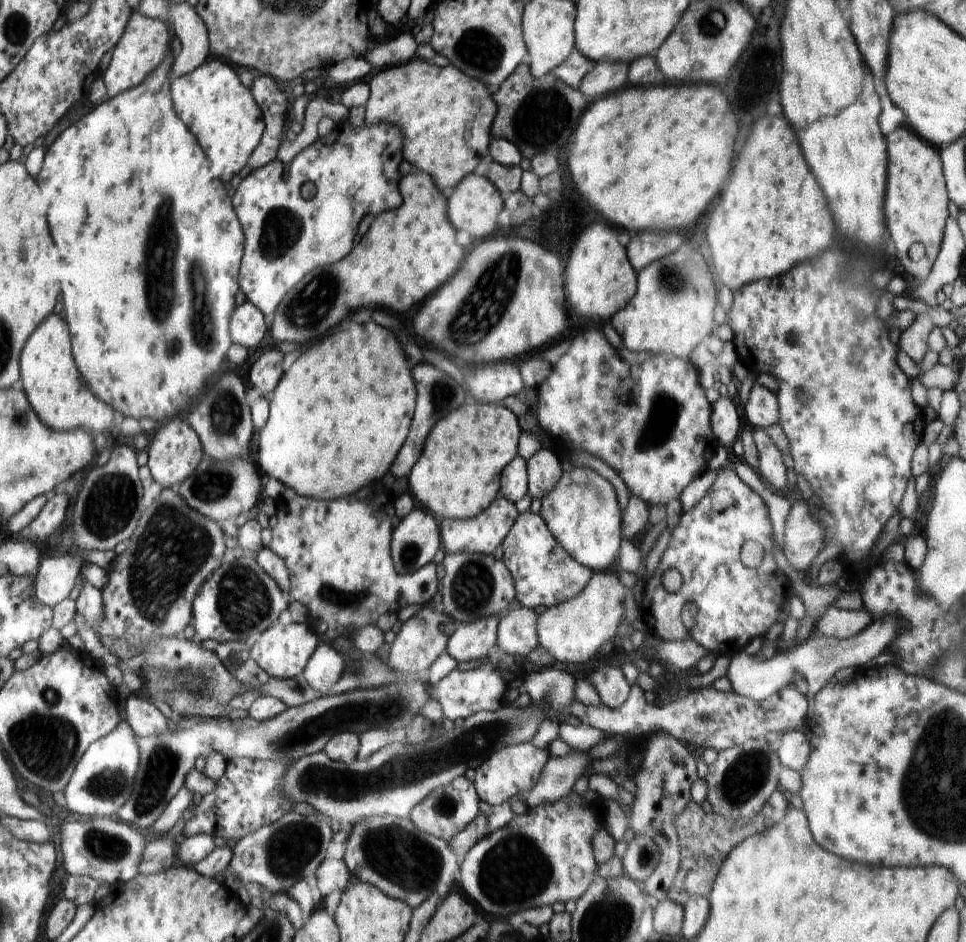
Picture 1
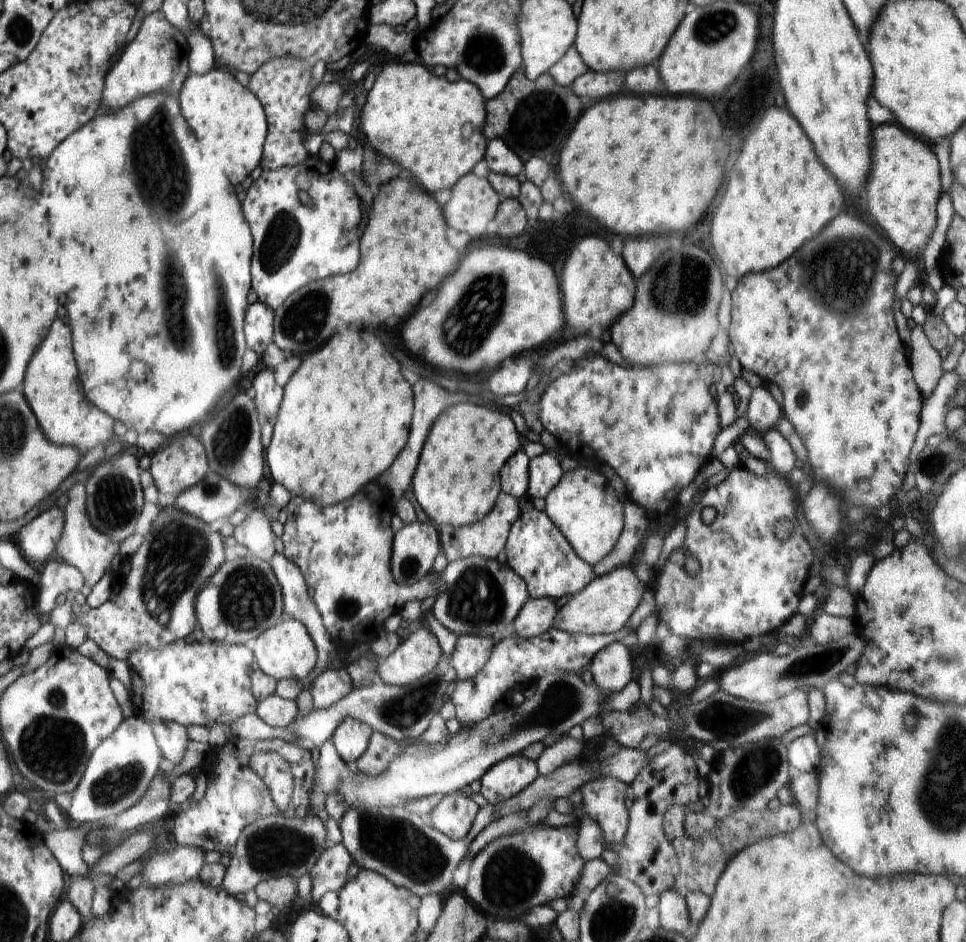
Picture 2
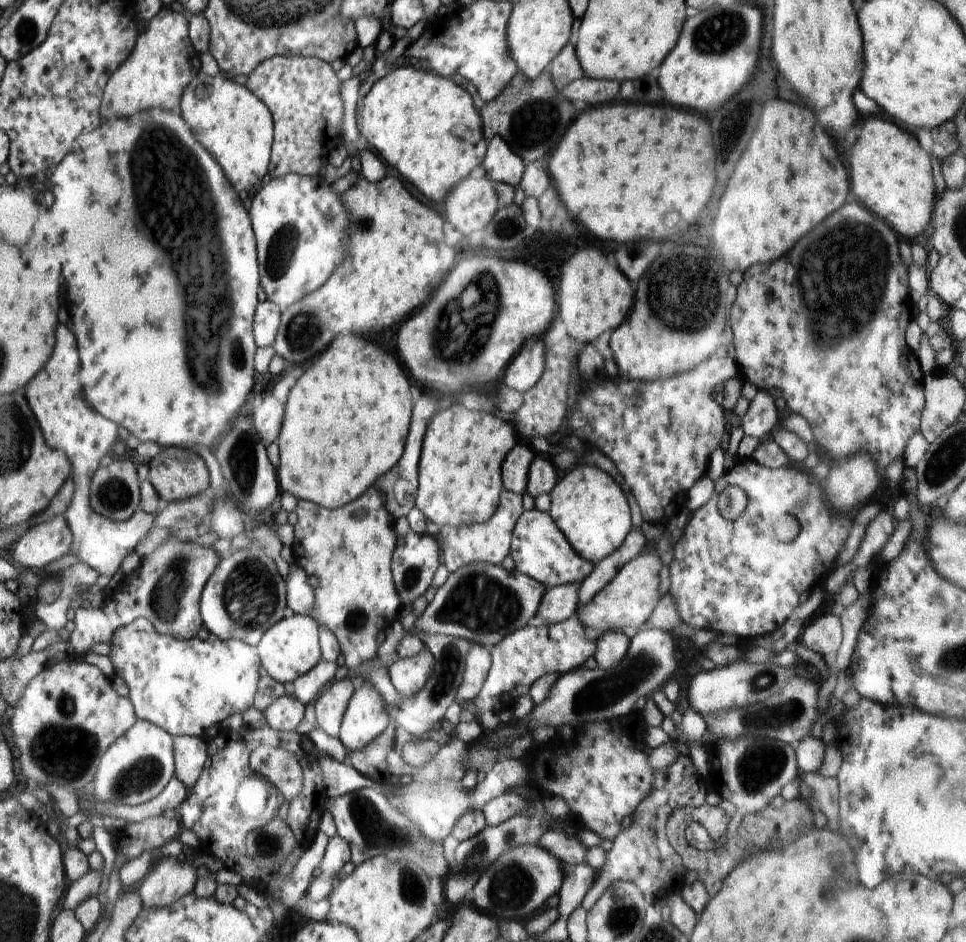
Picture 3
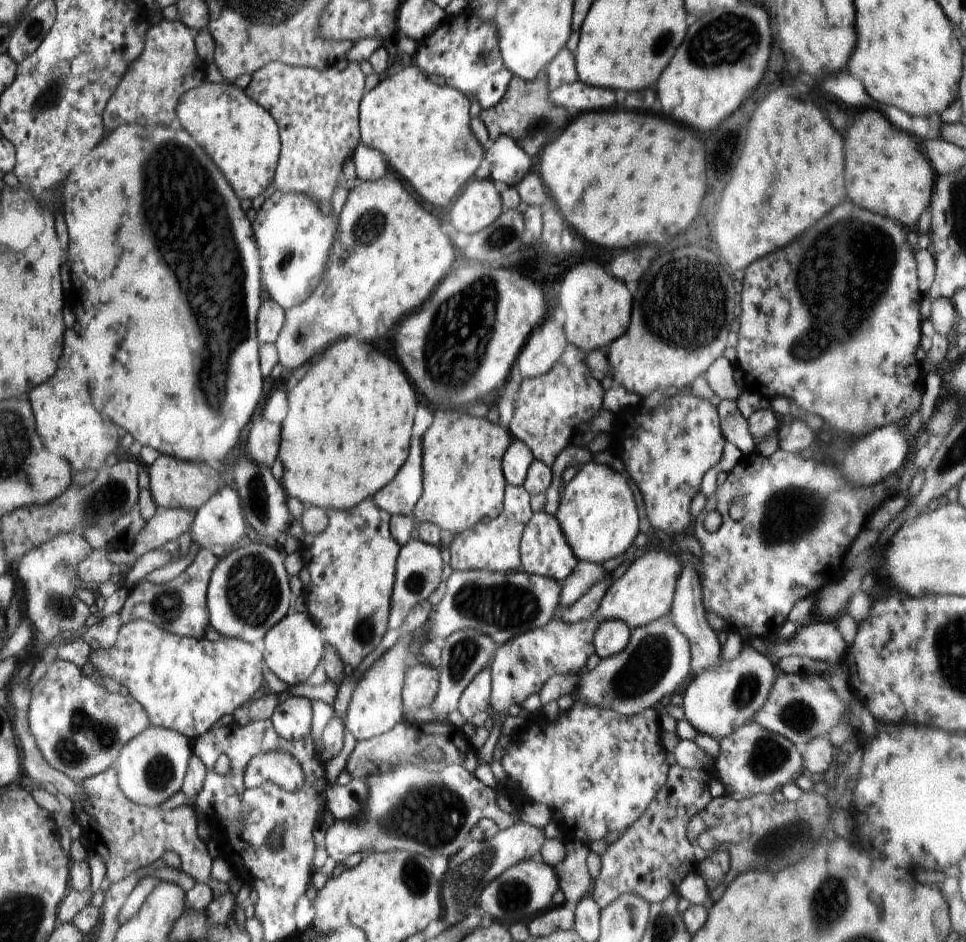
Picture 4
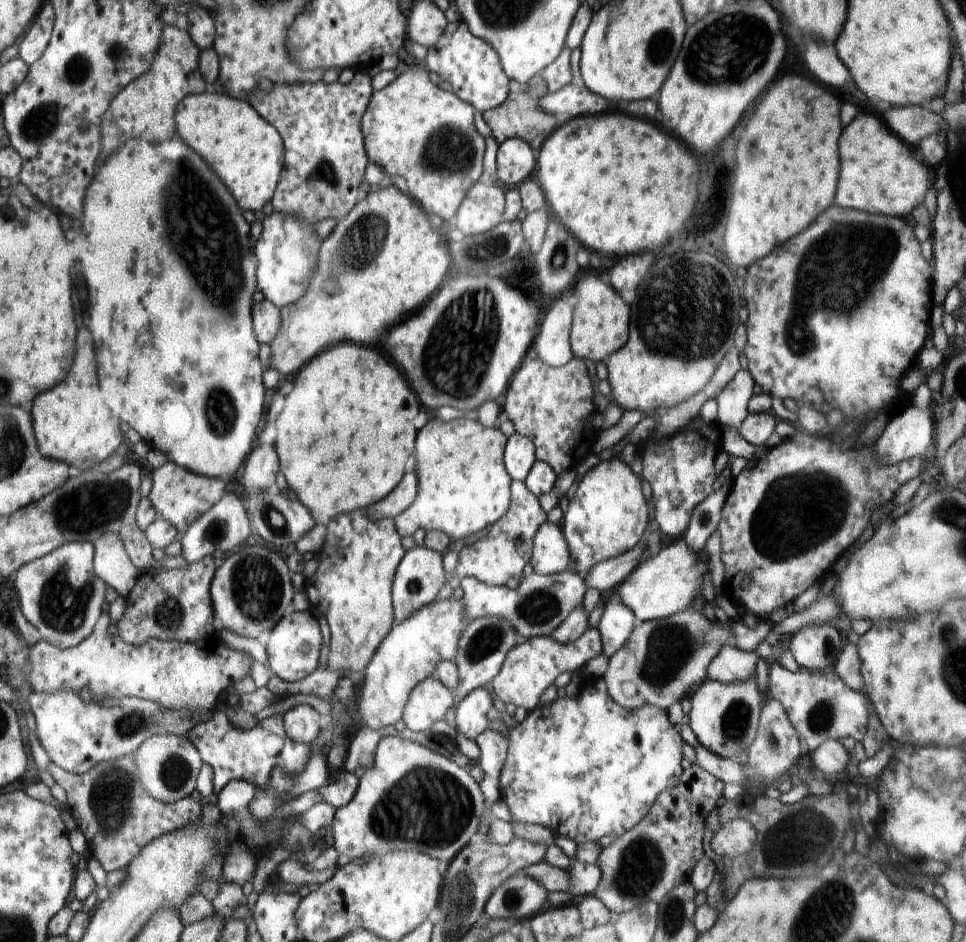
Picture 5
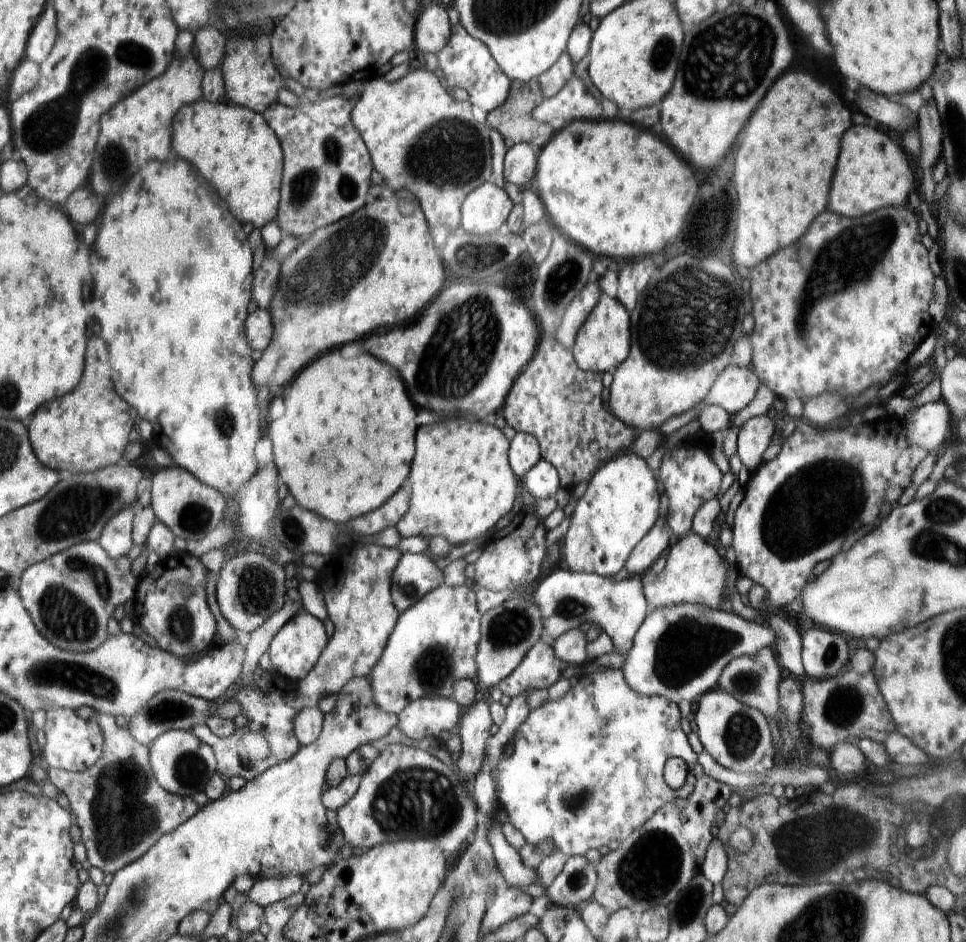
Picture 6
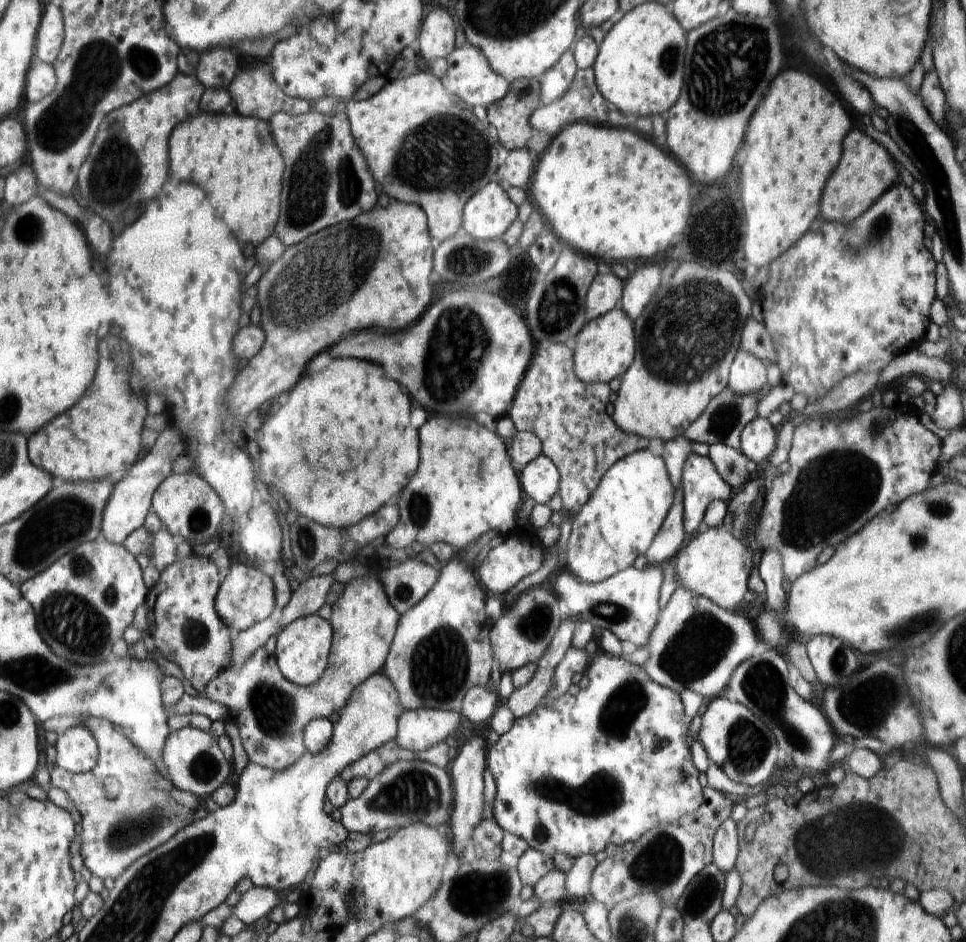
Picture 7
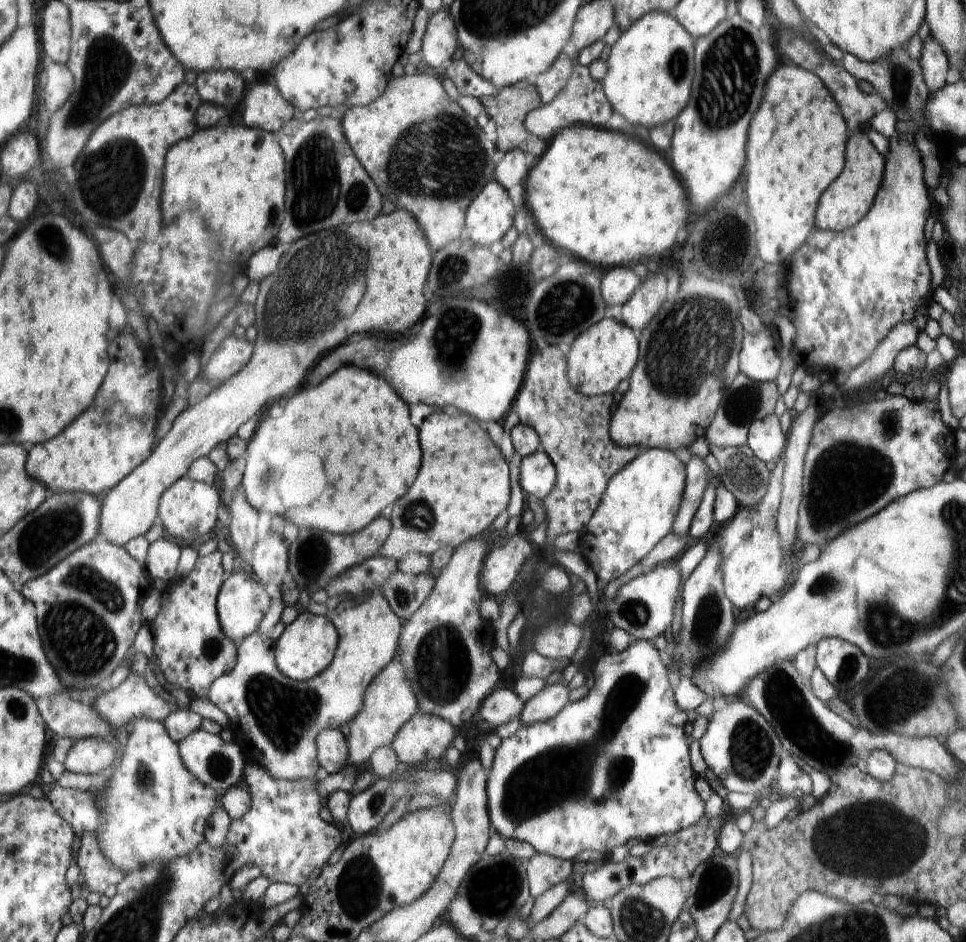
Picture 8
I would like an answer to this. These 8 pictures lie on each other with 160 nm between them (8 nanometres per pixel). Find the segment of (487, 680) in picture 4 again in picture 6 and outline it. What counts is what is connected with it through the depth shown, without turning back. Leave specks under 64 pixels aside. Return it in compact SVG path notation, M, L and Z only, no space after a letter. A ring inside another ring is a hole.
M476 701L466 709L460 725L461 752L455 756L460 774L478 774L483 770L483 762L487 752L487 740L493 720L489 713L489 705Z

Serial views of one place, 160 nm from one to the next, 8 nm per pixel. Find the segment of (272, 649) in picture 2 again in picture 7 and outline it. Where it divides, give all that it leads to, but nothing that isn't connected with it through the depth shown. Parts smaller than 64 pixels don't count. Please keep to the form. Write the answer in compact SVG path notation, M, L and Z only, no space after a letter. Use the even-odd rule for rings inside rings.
M318 613L297 618L284 625L277 634L273 653L282 676L298 686L310 686L320 681L328 666L333 634L333 628Z

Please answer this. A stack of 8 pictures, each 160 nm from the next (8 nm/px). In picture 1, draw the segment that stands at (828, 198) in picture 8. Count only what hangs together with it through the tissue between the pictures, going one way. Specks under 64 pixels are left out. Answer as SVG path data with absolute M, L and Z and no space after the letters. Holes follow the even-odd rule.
M908 125L896 127L886 136L888 157L888 180L886 198L884 198L884 214L886 228L890 234L890 242L895 245L895 254L904 270L914 276L916 283L921 283L929 274L940 250L945 224L948 215L949 196L945 185L942 161L939 148L931 145L916 134Z

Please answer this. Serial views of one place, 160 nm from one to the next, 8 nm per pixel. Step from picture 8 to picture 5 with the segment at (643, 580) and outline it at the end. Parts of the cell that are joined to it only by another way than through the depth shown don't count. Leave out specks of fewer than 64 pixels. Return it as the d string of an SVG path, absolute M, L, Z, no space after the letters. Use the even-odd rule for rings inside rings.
M527 569L521 576L520 581L518 587L512 590L507 586L490 586L474 577L461 578L457 595L461 595L462 599L467 602L466 622L481 616L502 617L513 626L513 629L517 630L517 636L520 636L521 640L534 637L550 637L552 631L556 630L565 621L565 618L568 618L579 607L582 608L583 598L586 598L587 582L585 578L570 569L561 573L545 575L539 575L531 569ZM610 595L604 602L598 631L601 634L603 652L611 657L626 644L635 627L635 614L618 596Z

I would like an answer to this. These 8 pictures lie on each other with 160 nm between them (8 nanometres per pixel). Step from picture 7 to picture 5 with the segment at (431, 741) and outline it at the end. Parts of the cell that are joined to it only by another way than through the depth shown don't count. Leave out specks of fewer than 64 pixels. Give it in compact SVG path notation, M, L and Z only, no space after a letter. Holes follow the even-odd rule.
M434 677L427 678L411 690L403 708L401 725L415 733L426 732L453 707L454 698L450 688Z

